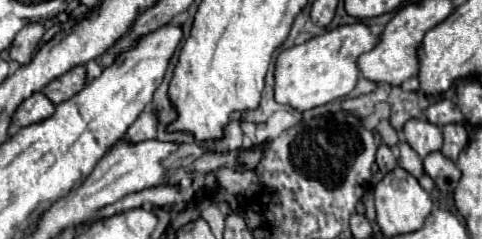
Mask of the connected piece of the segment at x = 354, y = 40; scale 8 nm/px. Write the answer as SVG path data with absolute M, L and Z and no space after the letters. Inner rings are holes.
M365 23L339 25L325 35L313 37L301 45L283 49L275 63L275 101L291 105L297 111L307 111L317 105L325 105L353 91L359 69L357 59L361 53L371 51L381 41L381 35L371 33Z

